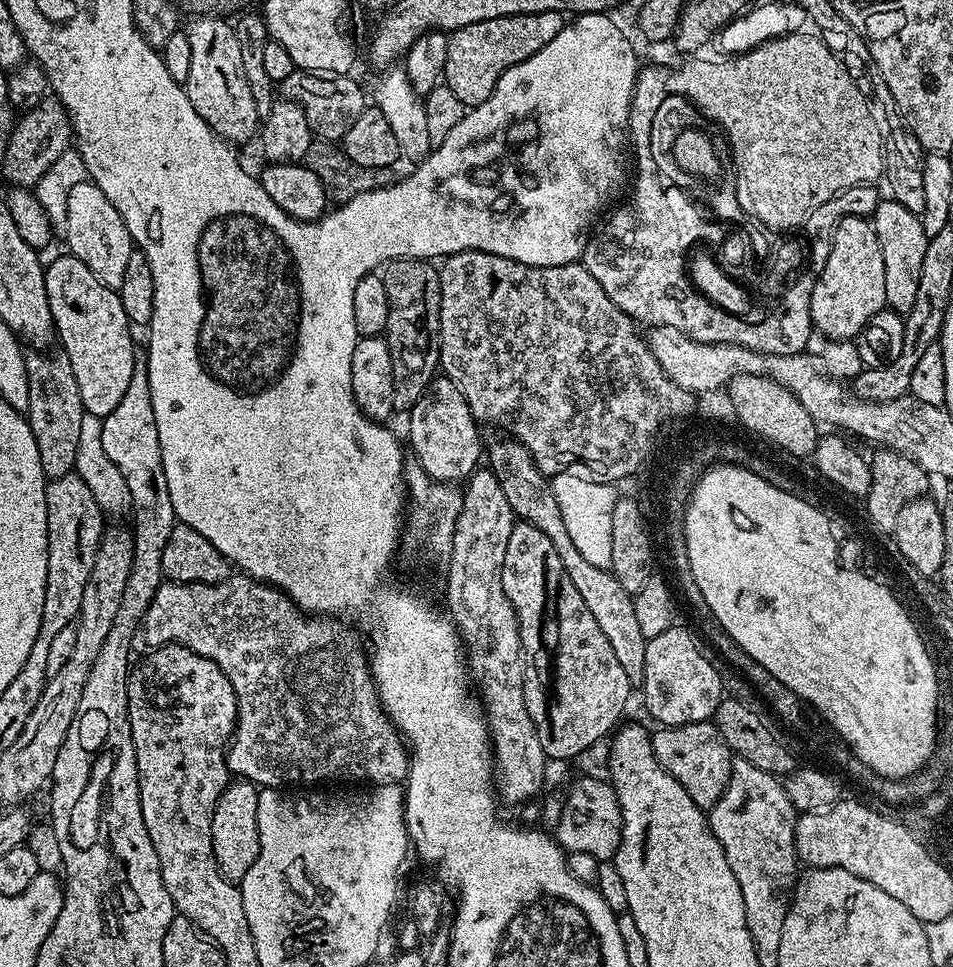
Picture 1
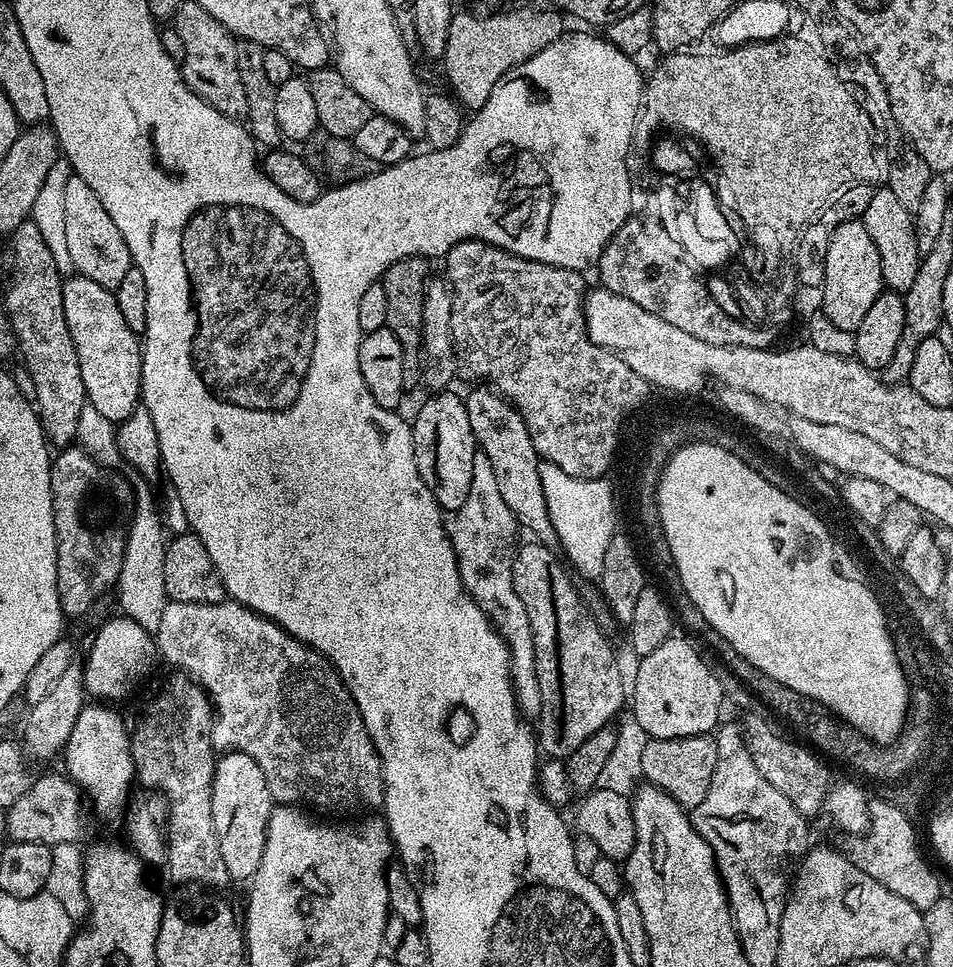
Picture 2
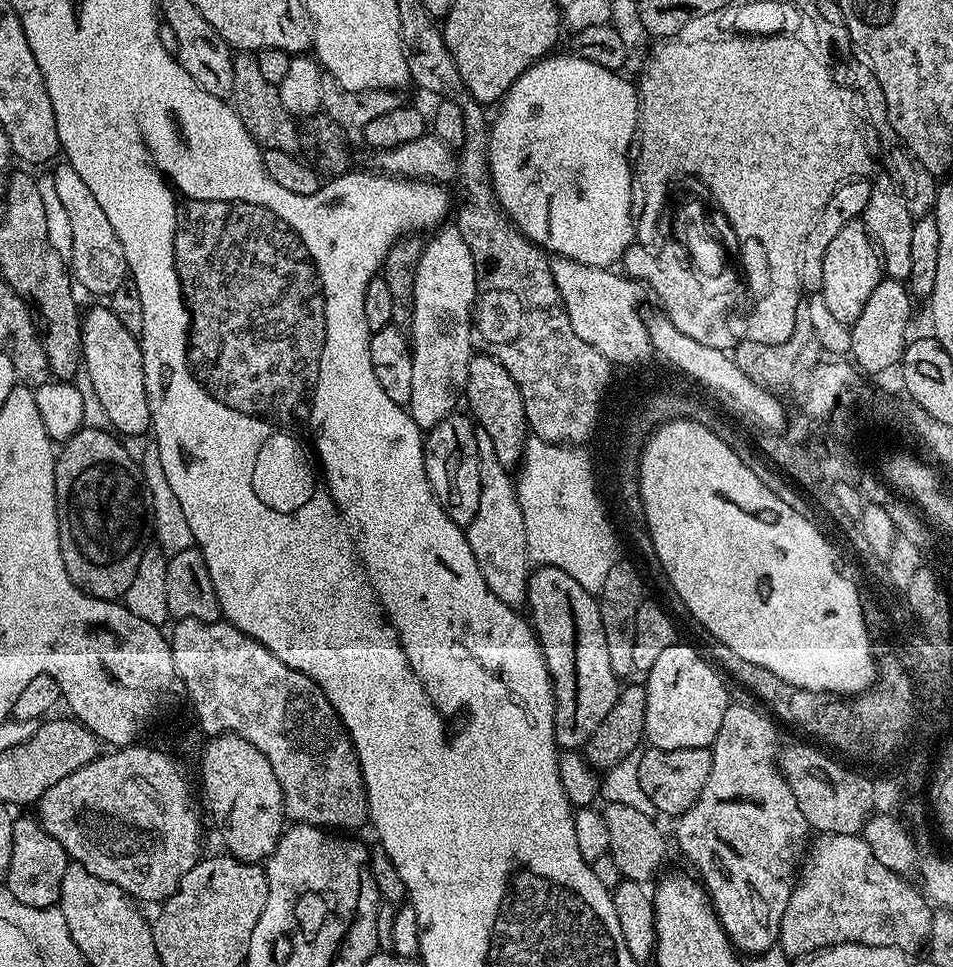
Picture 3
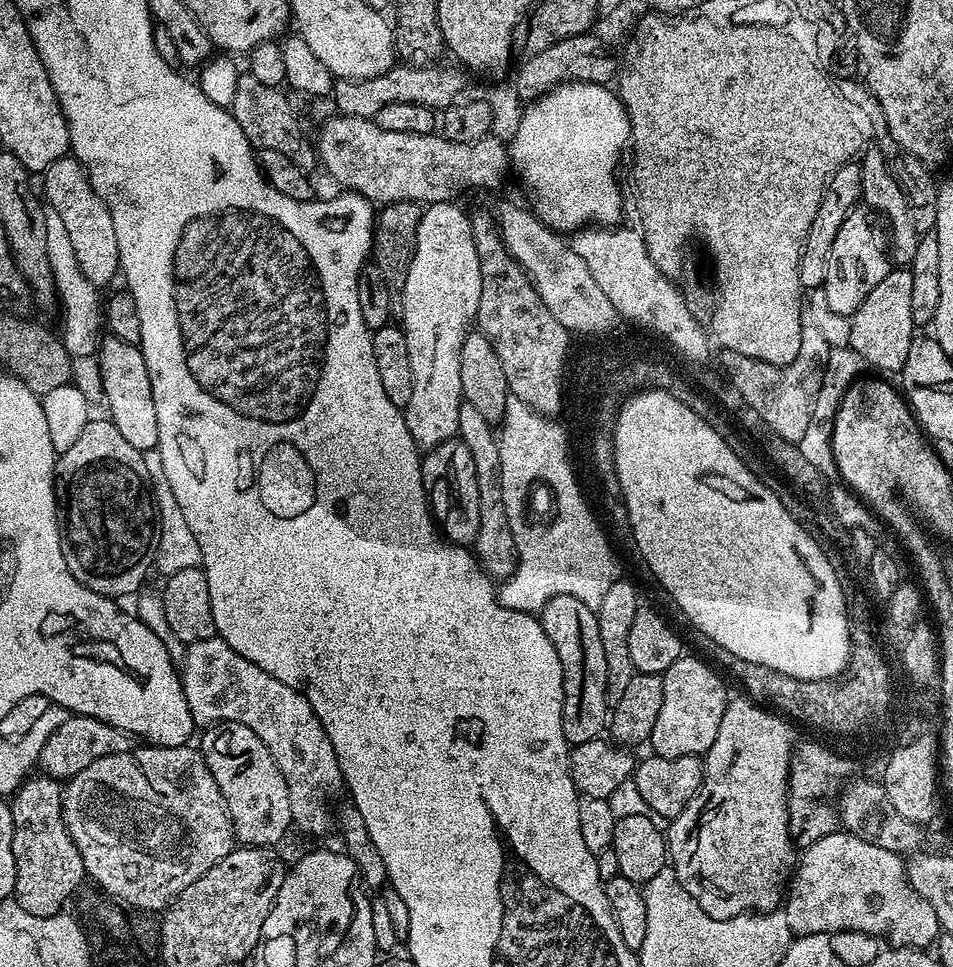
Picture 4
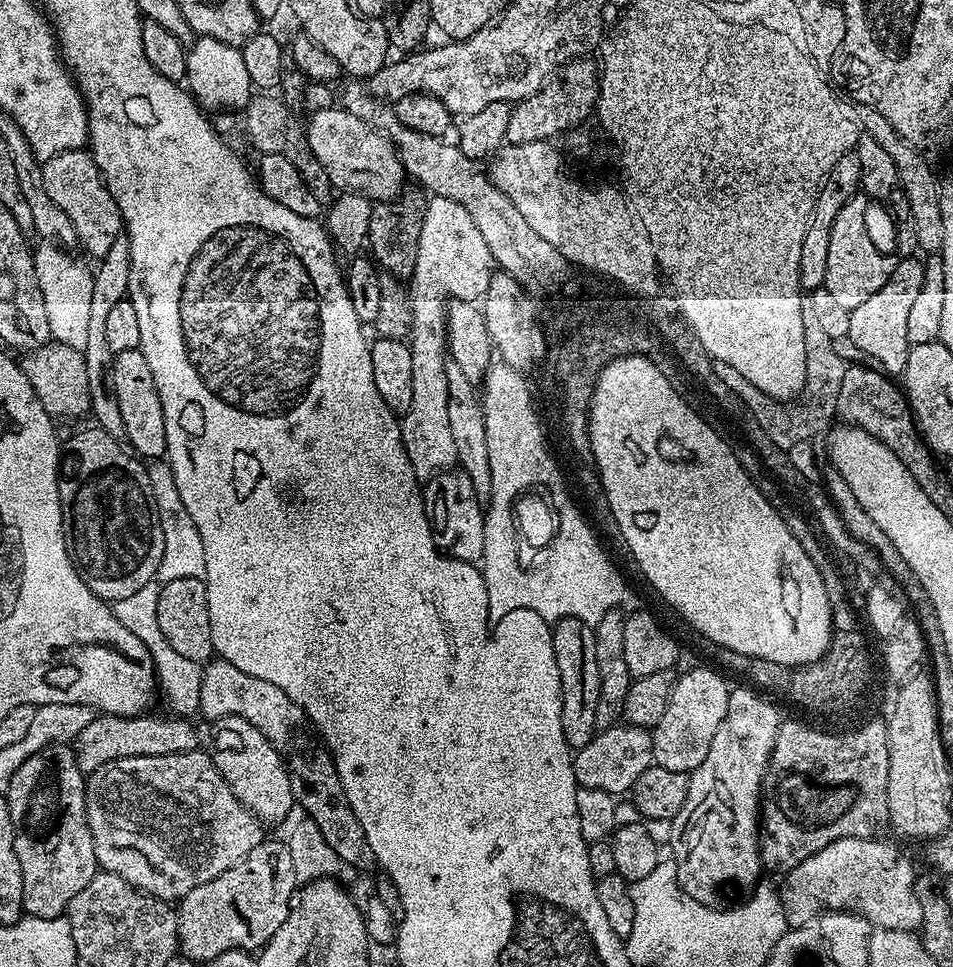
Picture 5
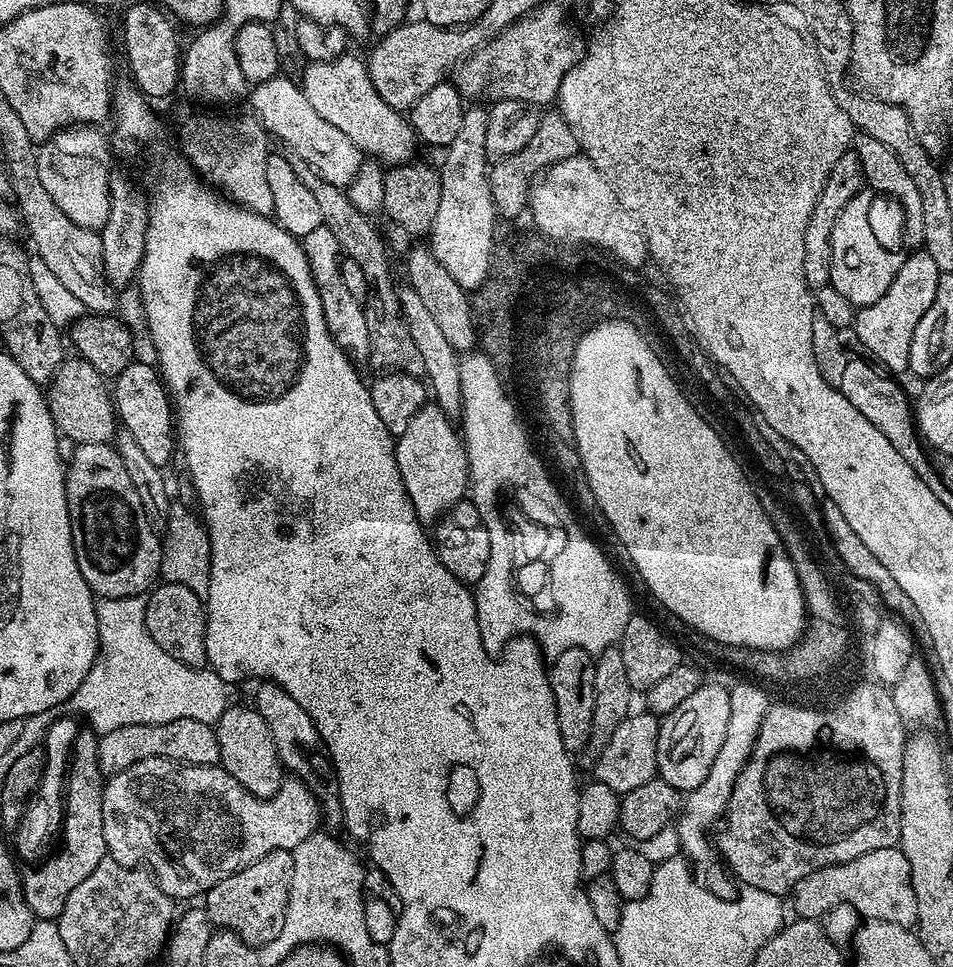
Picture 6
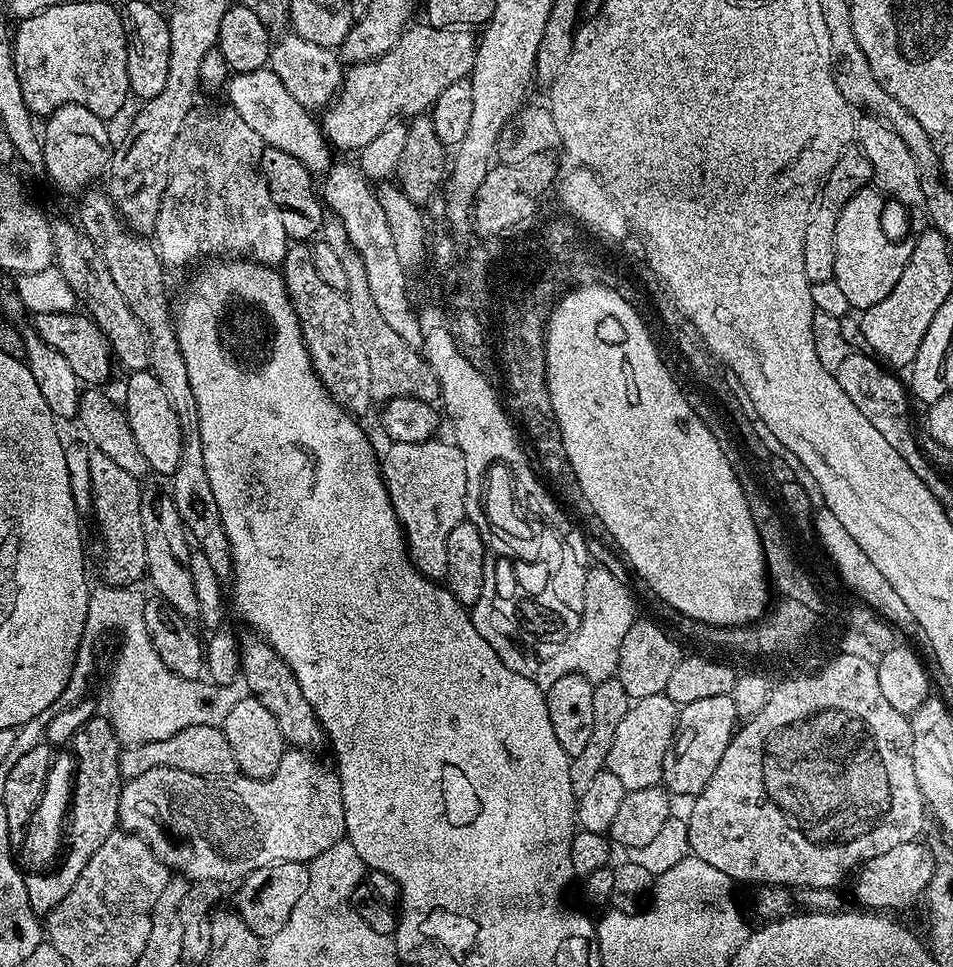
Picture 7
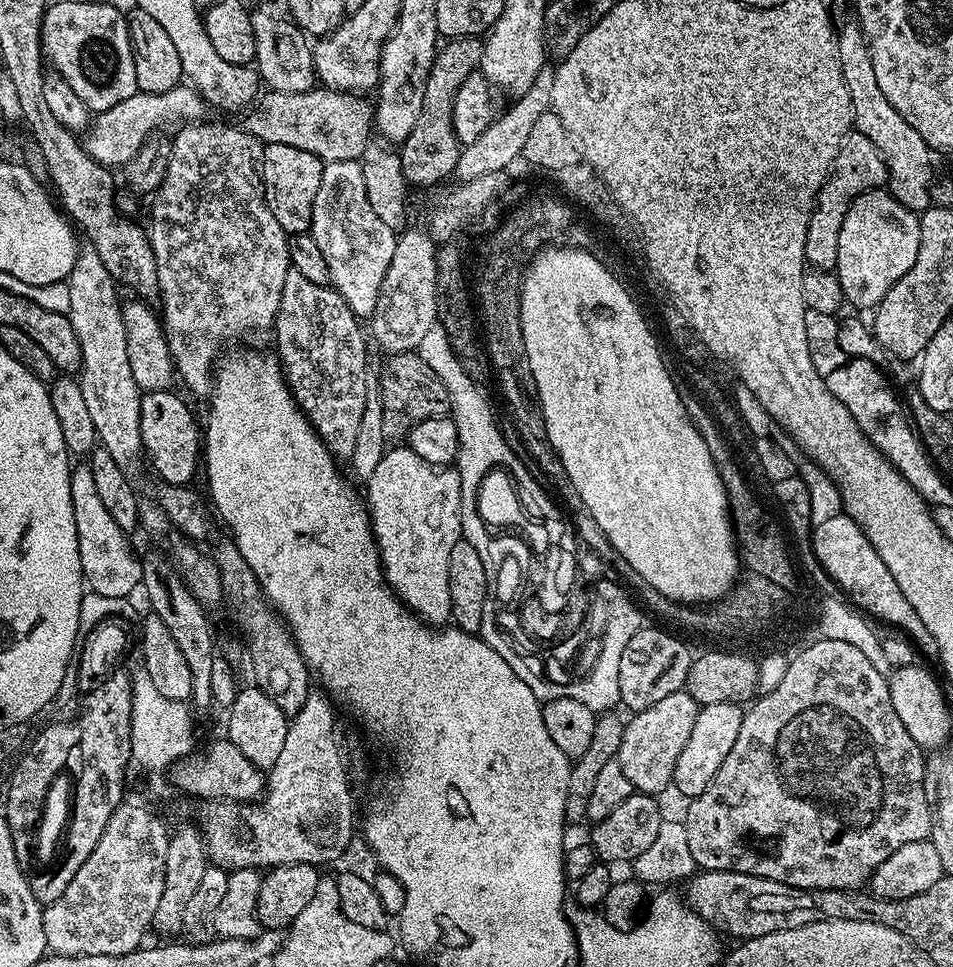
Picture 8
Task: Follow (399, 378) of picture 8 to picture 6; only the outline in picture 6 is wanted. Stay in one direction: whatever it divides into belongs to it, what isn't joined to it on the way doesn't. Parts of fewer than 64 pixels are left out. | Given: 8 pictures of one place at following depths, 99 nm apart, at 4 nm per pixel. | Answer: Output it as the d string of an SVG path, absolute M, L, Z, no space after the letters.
M289 155L288 161L298 174L302 186L314 194L314 202L318 202L318 215L323 224L338 238L340 250L344 256L354 258L358 266L362 266L362 274L366 274L368 283L368 299L364 304L366 330L370 330L371 363L377 364L377 369L405 372L411 376L424 376L422 354L418 354L418 346L414 346L414 338L410 338L410 326L406 326L406 318L402 314L398 284L392 281L392 270L388 266L389 253L382 239L381 233L372 229L372 224L365 213L357 210L350 202L350 198L338 186L327 184L317 172L302 158Z

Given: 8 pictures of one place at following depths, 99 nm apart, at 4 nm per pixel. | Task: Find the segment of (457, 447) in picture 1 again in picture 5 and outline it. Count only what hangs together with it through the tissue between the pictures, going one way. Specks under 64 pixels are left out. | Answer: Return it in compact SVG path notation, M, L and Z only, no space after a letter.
M458 466L439 472L423 485L424 502L428 510L428 521L437 548L445 556L453 556L467 564L483 561L486 546L484 529L485 509L476 497L474 482Z

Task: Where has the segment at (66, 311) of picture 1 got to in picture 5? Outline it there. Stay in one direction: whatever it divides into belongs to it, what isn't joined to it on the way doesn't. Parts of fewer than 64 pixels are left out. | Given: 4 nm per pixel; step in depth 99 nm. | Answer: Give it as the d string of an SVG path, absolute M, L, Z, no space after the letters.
M139 348L115 353L112 362L112 377L114 378L114 394L118 394L122 422L126 425L126 434L123 439L127 441L131 451L137 457L148 462L159 461L168 451L166 418L162 414L162 398L158 398L158 386L154 386L154 374L150 374L150 366Z

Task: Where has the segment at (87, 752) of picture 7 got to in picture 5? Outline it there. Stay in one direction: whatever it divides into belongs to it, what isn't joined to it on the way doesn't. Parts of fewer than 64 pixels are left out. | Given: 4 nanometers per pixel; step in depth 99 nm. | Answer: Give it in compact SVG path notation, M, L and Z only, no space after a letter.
M71 751L58 753L55 795L58 797L58 808L60 804L60 821L56 829L41 840L17 835L14 846L14 854L18 854L18 866L22 866L24 912L29 916L58 918L65 915L74 894L78 894L78 890L86 890L86 882L90 882L90 878L97 874L94 838L86 818L87 789L86 773L76 765L75 755Z

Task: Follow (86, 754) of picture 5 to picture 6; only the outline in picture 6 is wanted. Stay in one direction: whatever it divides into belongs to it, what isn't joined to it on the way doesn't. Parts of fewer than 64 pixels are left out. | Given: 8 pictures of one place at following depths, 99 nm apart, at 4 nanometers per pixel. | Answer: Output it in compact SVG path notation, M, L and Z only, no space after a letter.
M178 718L178 722L165 724L118 726L118 730L110 730L110 734L100 736L99 741L100 771L105 777L114 776L146 758L166 758L198 766L220 763L220 747L215 727L206 722L194 722L194 718Z

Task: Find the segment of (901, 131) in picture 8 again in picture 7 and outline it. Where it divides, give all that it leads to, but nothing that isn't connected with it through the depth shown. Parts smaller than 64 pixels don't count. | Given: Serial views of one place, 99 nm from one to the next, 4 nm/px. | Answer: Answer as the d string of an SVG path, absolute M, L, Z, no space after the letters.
M867 114L861 115L857 119L854 140L860 151L864 153L864 157L870 162L872 184L876 191L889 201L897 200L902 207L908 208L908 224L913 228L913 233L929 231L926 198L922 195L922 186L918 186L914 158L910 154L906 142L902 142L902 138L898 138L898 134L894 134L894 130L890 130L890 126L884 121Z

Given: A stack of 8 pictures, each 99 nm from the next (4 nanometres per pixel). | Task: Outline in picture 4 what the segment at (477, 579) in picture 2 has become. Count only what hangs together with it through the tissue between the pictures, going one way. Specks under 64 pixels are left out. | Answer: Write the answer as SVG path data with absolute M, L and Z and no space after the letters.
M465 402L458 410L458 438L466 442L466 450L470 450L470 458L474 458L474 474L478 474L480 521L474 555L480 561L480 567L489 576L507 578L516 569L517 537L512 536L514 528L508 523L506 506L502 500L502 466L500 465L500 442L497 433L494 431L494 425L486 422L486 418L482 418L477 408Z

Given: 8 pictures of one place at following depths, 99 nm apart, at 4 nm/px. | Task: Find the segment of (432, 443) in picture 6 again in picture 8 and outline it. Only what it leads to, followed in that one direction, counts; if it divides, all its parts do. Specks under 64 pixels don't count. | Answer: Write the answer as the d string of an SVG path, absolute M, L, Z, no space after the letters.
M407 447L385 451L382 462L374 474L366 477L368 516L372 519L372 533L376 536L376 549L384 565L384 578L388 587L400 597L411 611L429 626L449 623L450 606L450 550L462 538L460 530L460 474L455 467L431 464L418 458Z

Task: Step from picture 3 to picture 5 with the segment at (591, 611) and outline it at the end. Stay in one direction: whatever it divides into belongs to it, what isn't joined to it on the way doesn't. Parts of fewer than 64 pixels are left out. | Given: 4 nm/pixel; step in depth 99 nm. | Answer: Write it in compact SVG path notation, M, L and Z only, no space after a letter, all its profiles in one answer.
M561 618L555 621L552 628L552 645L562 688L562 730L568 747L575 750L586 746L586 742L590 742L598 731L596 711L600 697L600 683L598 657L594 654L596 633L581 620Z

